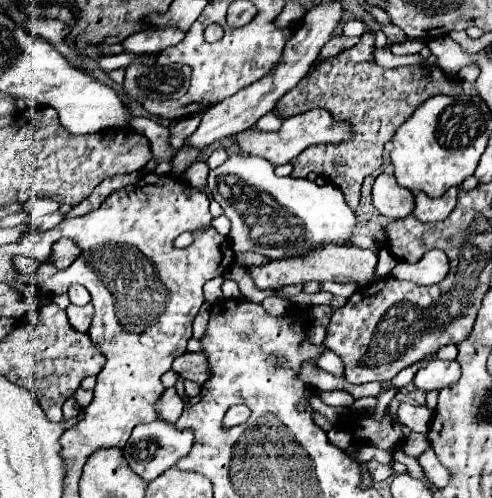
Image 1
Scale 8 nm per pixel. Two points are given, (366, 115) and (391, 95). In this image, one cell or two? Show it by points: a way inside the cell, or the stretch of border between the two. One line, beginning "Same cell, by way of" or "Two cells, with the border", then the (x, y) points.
Same cell, by way of (379, 105)

